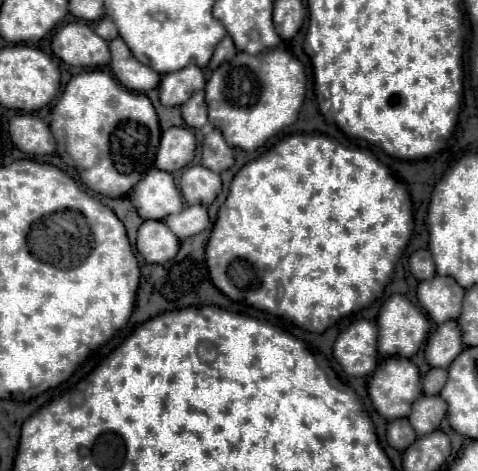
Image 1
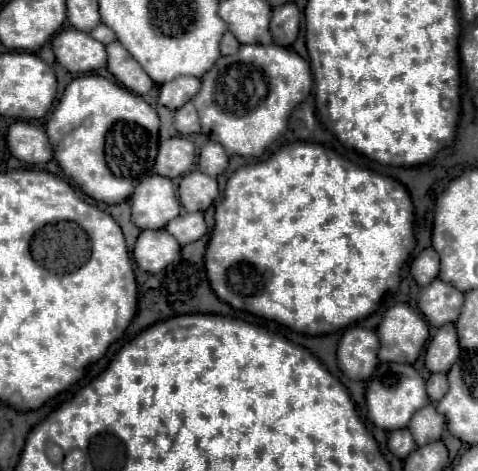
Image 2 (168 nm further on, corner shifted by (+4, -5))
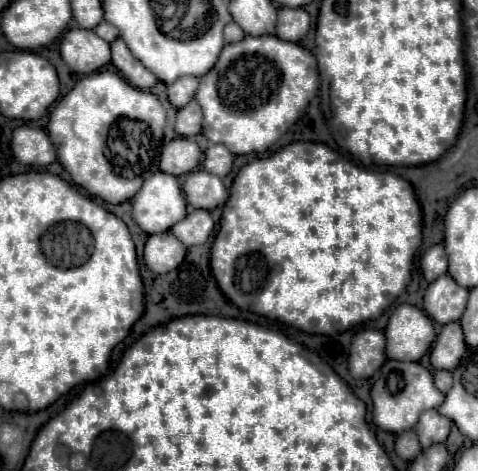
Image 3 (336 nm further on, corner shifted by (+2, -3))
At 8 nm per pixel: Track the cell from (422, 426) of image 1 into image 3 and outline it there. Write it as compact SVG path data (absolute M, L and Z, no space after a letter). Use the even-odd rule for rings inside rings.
M436 409L424 411L416 425L418 439L420 439L422 447L428 449L434 443L444 443L446 437L450 435L450 427L452 427L452 421L448 417L442 417Z

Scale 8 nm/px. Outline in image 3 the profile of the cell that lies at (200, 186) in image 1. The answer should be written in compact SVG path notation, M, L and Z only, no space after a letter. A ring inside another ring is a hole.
M194 171L188 175L186 183L184 183L184 193L186 193L186 201L198 209L206 209L212 211L218 205L224 205L228 199L228 191L222 183L222 179L218 179L216 175L210 175L208 171Z

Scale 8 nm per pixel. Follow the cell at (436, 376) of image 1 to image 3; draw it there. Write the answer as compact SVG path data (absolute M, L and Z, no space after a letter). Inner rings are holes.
M436 371L434 383L442 393L446 393L452 387L452 373L450 371Z

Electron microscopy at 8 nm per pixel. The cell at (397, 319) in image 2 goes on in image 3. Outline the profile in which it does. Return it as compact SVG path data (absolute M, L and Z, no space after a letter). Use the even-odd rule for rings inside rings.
M408 303L394 309L384 333L388 359L420 361L436 339L432 319Z

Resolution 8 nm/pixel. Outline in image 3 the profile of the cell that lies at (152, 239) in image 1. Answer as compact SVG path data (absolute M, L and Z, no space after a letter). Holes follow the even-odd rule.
M170 233L150 235L144 247L144 263L154 273L168 273L176 269L186 255L186 247Z

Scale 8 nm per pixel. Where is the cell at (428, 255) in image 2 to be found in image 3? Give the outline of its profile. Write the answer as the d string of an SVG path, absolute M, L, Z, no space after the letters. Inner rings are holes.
M432 245L420 259L422 265L422 273L426 277L426 281L434 281L440 275L446 273L448 269L448 259L446 259L446 249L444 245Z

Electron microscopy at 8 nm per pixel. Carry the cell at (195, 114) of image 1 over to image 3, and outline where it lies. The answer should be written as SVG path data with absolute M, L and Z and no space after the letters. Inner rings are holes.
M192 99L186 107L178 109L176 133L182 137L190 137L190 135L198 135L200 131L202 131L202 109Z

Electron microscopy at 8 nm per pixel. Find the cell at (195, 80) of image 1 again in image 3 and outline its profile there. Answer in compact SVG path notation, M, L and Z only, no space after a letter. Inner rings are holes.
M180 77L172 85L168 85L168 99L176 109L180 109L194 97L196 89L198 89L196 77Z

